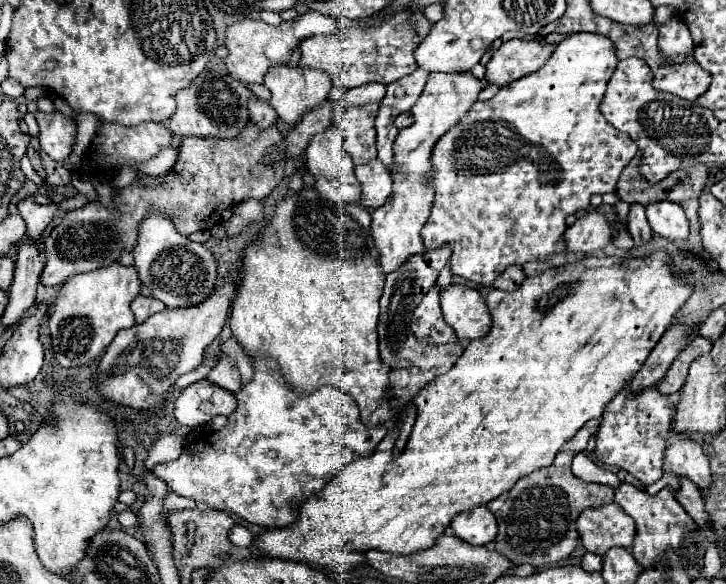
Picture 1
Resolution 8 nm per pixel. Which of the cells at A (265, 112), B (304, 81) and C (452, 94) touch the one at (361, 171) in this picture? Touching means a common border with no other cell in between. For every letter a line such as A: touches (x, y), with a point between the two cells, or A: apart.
A: apart
B: apart
C: touches (389, 194)

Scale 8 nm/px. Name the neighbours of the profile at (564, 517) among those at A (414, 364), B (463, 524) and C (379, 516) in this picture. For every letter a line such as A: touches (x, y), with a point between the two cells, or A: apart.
A: apart
B: touches (496, 521)
C: touches (573, 436)

